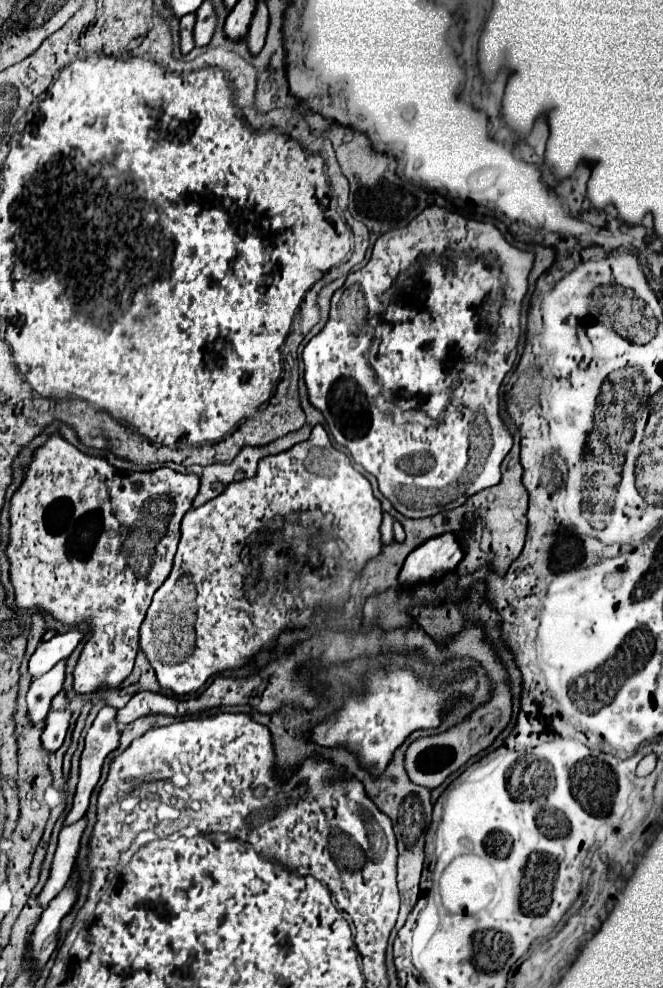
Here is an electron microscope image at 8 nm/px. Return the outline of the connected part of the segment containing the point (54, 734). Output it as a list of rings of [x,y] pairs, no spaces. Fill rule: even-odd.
[[[65,694],[55,696],[55,700],[51,702],[47,720],[45,720],[43,734],[41,734],[41,748],[45,748],[47,752],[59,750],[59,746],[65,738],[65,732],[69,728],[69,718],[71,718],[69,700],[65,698]]]

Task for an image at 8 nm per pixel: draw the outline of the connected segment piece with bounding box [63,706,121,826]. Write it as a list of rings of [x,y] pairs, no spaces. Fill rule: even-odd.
[[[103,706],[97,714],[97,718],[93,720],[91,728],[87,730],[85,736],[85,748],[81,752],[81,760],[79,760],[79,782],[77,782],[77,790],[75,790],[75,798],[73,798],[73,806],[71,810],[65,814],[65,822],[67,824],[75,824],[75,820],[81,820],[87,806],[89,806],[89,796],[101,776],[101,766],[105,756],[117,748],[119,744],[119,728],[115,722],[115,714],[117,710],[111,706]]]

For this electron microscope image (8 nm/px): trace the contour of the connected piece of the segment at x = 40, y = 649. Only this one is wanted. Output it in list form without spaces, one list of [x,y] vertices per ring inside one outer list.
[[[67,632],[67,634],[57,634],[47,642],[41,642],[37,646],[37,650],[33,652],[33,656],[29,658],[29,674],[31,678],[43,676],[45,672],[49,672],[59,660],[65,660],[75,646],[79,644],[79,640],[83,638],[81,632]]]

